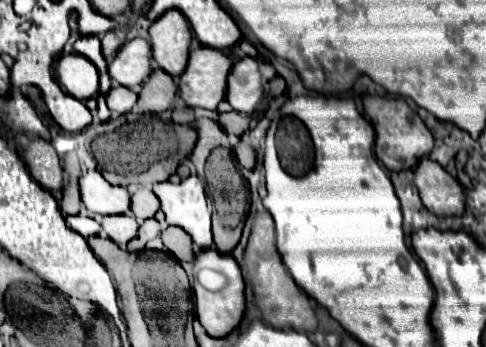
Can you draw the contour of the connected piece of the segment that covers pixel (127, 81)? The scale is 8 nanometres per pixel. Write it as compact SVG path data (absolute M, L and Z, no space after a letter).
M134 38L128 40L118 54L114 56L114 60L108 64L108 74L110 78L126 88L136 88L140 86L146 76L150 74L150 44L146 50L146 40L144 38Z

